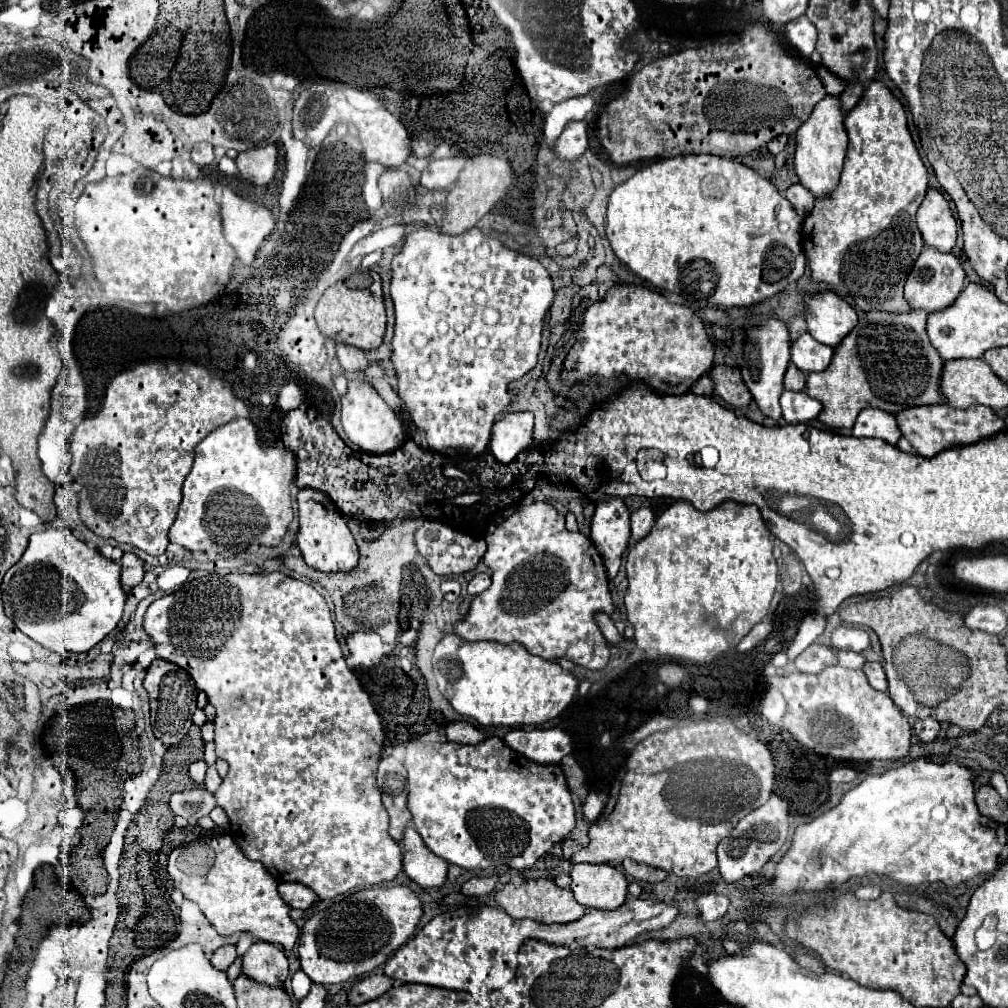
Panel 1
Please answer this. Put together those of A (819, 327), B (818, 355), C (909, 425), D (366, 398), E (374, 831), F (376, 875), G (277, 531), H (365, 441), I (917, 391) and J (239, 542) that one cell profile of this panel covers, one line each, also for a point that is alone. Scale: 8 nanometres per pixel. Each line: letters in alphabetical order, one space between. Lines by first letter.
A
B
C
D H
E F
G J
I

